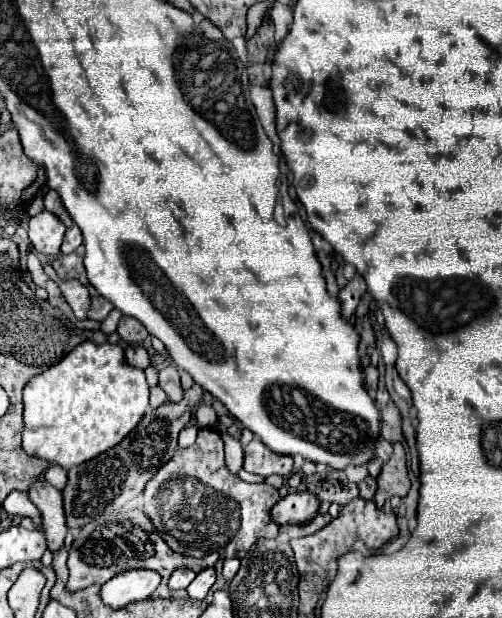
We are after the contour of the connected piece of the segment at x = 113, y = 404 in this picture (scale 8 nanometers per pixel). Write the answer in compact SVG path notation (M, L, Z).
M92 341L80 343L58 365L46 373L36 375L24 387L24 433L22 447L28 455L36 455L64 469L80 465L102 451L118 445L142 419L148 409L148 383L142 369L130 367L124 359L122 345L96 345Z

